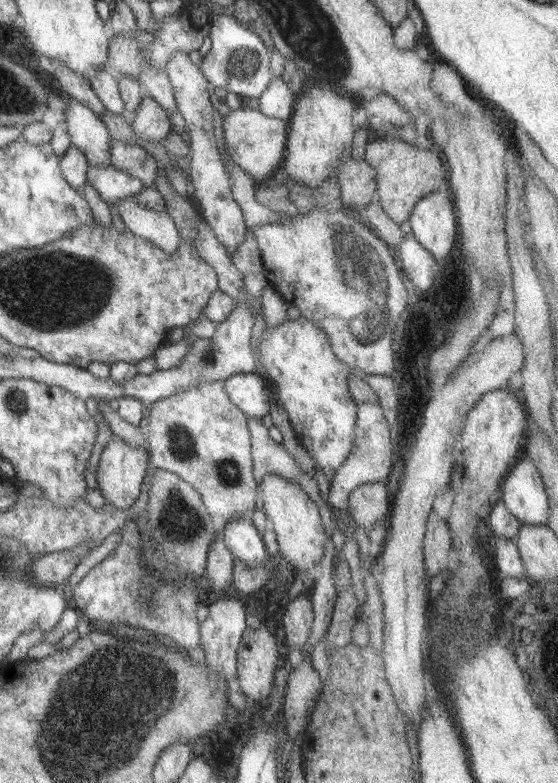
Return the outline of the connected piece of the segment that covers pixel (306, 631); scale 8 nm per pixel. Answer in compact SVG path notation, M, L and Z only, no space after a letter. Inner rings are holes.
M296 597L296 602L290 602L284 616L286 642L290 646L305 646L311 636L312 622L314 622L312 601Z

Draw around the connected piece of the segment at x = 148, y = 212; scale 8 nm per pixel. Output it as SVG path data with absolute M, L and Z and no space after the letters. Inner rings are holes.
M128 196L109 204L122 217L126 227L166 253L174 253L180 245L181 234L168 211L154 211L138 204L136 196Z

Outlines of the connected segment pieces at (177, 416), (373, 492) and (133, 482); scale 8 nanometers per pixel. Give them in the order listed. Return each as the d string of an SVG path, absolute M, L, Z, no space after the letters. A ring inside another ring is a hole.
M224 381L200 382L200 386L192 384L190 388L178 390L176 394L160 398L147 406L151 429L147 437L155 469L168 470L188 482L200 494L208 514L223 516L227 522L238 518L251 520L251 513L260 507L259 484L254 477L250 454L251 435L247 428L247 417L228 398Z
M369 483L358 486L349 497L348 511L355 520L360 533L366 533L376 524L387 521L392 494L388 494L386 483Z
M114 438L102 450L99 466L96 468L96 481L98 487L102 491L106 501L112 503L115 509L122 509L127 512L132 504L136 502L140 495L142 484L144 484L144 476L148 468L148 454L144 448L134 448L129 446L124 440Z

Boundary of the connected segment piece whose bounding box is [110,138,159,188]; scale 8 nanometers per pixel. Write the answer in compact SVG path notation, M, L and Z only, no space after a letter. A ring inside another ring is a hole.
M111 138L110 162L114 168L142 180L145 188L156 181L157 160L140 145Z

